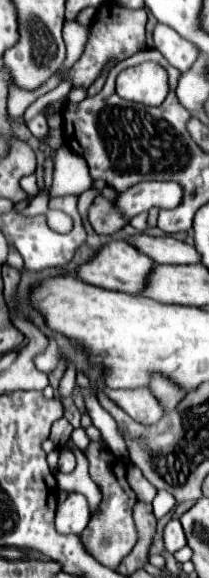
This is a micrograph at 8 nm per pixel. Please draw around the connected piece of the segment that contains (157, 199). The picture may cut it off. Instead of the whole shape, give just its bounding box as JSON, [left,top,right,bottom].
[113,181,183,221]

